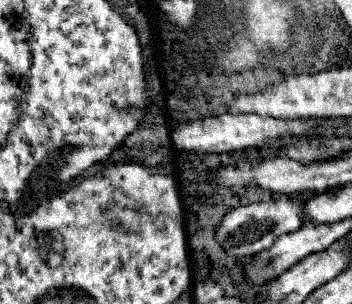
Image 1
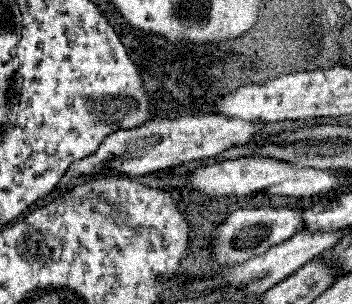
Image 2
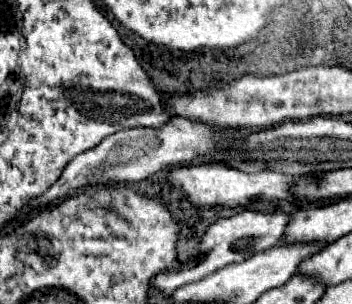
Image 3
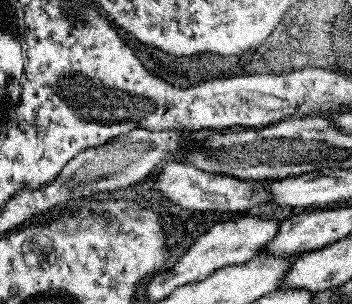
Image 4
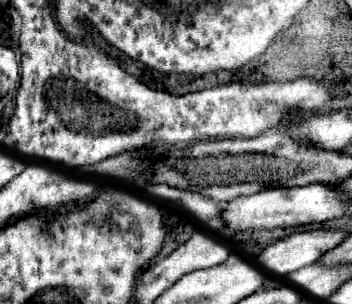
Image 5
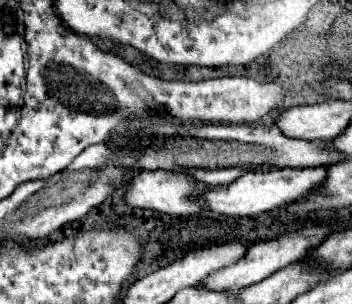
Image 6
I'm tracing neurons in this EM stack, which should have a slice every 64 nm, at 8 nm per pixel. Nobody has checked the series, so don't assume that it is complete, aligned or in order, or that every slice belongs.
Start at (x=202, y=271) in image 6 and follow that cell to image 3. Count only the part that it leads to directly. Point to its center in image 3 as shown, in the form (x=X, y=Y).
(x=234, y=239)

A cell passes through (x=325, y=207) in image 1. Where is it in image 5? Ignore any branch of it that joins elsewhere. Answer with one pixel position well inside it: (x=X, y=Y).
(x=301, y=249)

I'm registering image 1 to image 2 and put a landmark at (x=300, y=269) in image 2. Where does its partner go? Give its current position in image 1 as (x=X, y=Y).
(x=289, y=271)

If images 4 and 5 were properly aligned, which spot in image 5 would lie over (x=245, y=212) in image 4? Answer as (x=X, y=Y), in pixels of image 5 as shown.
(x=235, y=230)

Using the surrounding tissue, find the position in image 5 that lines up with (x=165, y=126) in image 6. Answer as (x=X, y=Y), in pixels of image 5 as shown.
(x=157, y=141)

